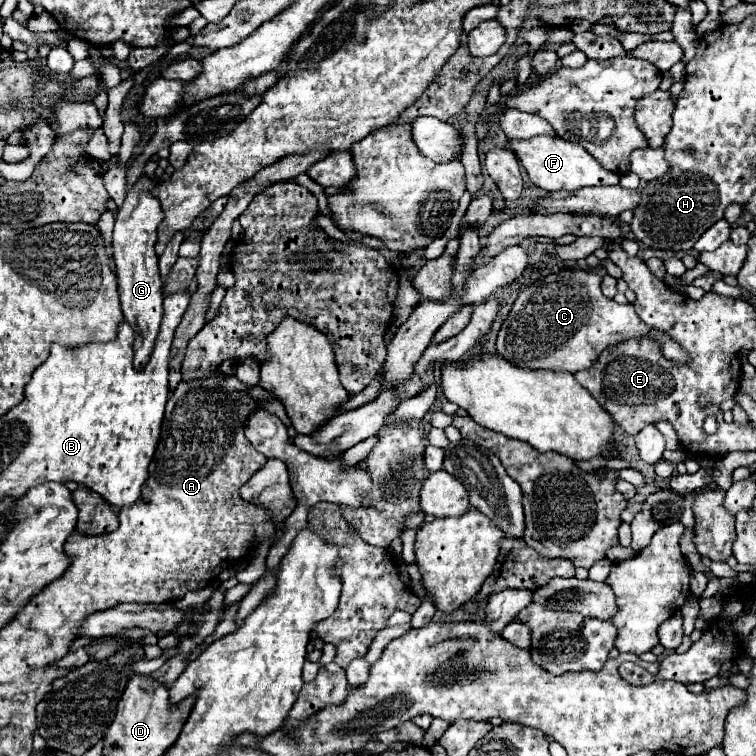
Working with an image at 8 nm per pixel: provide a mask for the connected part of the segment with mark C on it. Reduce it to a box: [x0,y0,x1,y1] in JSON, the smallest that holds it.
[496,270,648,374]

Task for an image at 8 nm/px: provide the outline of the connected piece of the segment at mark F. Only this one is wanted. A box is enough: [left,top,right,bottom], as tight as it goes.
[508,136,618,192]

